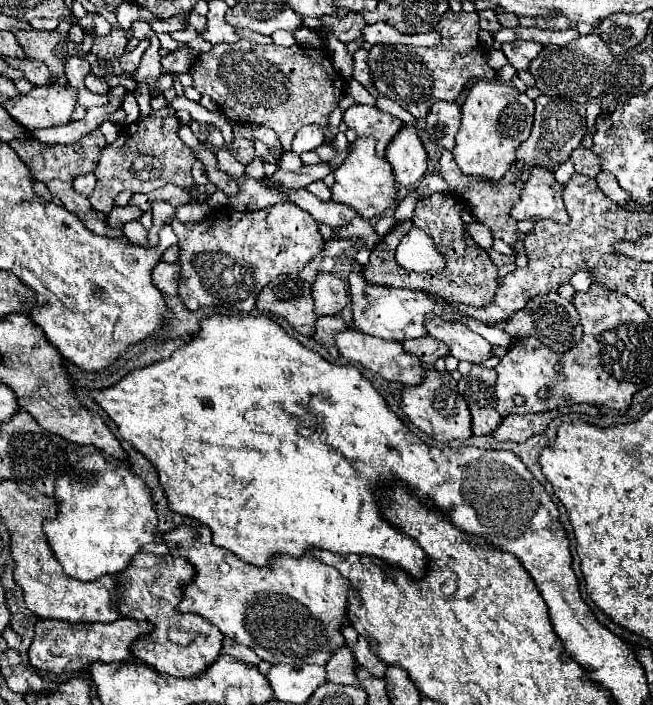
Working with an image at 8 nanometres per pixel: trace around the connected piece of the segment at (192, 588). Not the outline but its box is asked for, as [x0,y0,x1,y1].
[164,525,354,667]

